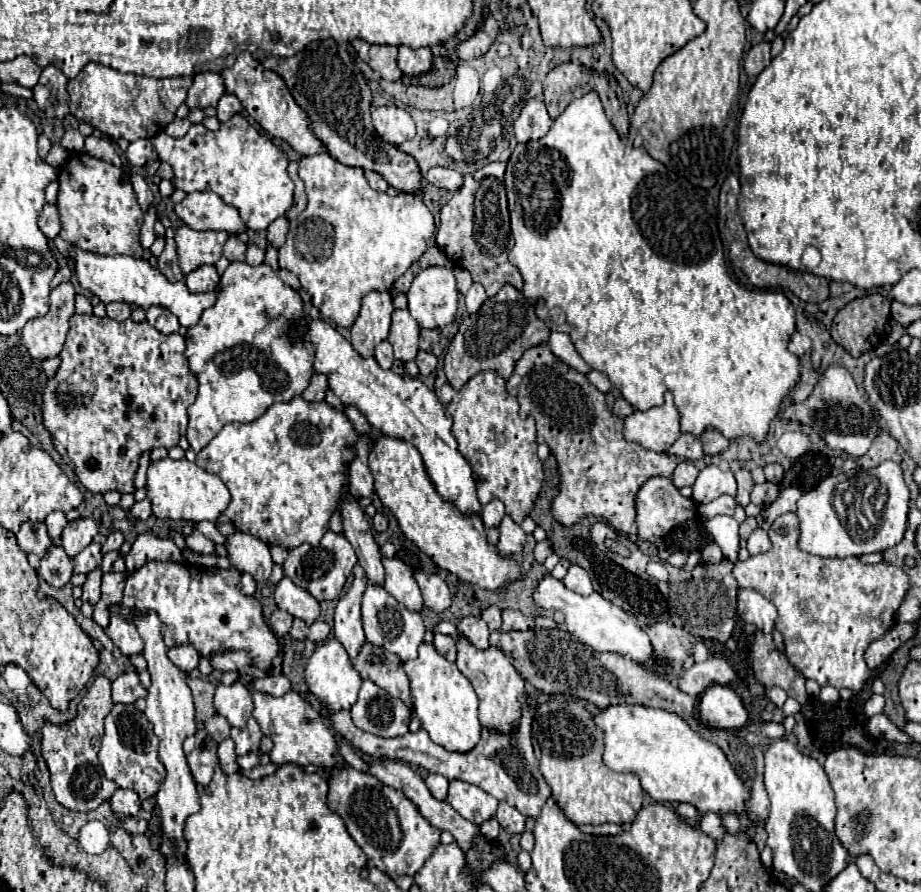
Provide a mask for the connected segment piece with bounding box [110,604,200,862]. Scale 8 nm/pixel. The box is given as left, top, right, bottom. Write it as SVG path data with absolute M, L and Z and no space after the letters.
M112 604L110 610L120 612L124 618L128 618L130 622L134 622L138 626L138 632L144 640L144 658L148 662L148 672L152 676L152 686L148 688L148 696L146 696L146 710L144 714L148 716L148 720L154 726L154 734L160 740L160 762L166 768L166 780L160 788L160 792L156 794L156 804L160 808L160 818L162 818L162 832L166 834L166 838L172 840L174 844L174 854L180 862L186 860L186 850L188 844L184 840L184 824L186 818L200 812L200 800L198 800L198 790L196 790L196 782L190 774L190 768L186 764L186 756L182 752L182 742L186 740L186 736L196 732L196 722L194 722L194 704L192 704L192 694L188 684L182 678L182 672L168 660L166 656L166 646L160 634L160 620L156 618L156 614L146 614L144 618L136 618L132 614L132 610L124 608L122 604Z

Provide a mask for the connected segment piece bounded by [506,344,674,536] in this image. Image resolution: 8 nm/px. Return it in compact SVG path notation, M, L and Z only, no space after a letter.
M546 344L534 346L522 354L506 386L512 388L512 394L516 392L518 396L520 416L522 418L532 416L536 420L538 442L548 444L552 454L558 460L560 494L552 502L554 518L564 526L572 526L584 516L596 516L596 518L604 518L620 534L628 534L628 536L636 534L636 518L634 518L636 492L652 476L670 478L674 472L674 460L664 452L658 454L652 450L644 450L638 442L628 442L624 438L624 420L614 416L608 410L606 396L600 390L596 390L596 386L590 384L590 380L584 374L580 374L578 370L570 368L560 358L556 358Z

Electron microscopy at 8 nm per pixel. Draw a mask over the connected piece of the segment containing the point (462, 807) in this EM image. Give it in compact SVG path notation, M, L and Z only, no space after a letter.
M450 780L448 788L448 804L466 820L474 824L482 824L496 814L498 800L492 798L482 788L462 782L462 780Z

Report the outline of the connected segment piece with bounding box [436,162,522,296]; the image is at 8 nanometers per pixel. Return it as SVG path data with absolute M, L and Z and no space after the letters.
M492 162L472 176L466 176L464 188L454 192L452 200L440 212L440 226L436 232L436 246L452 260L454 266L466 268L472 280L486 288L488 296L494 296L504 284L522 288L520 270L508 262L508 236L510 220L504 190L504 162Z

